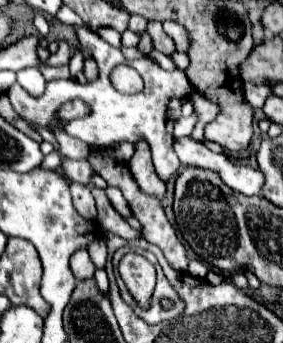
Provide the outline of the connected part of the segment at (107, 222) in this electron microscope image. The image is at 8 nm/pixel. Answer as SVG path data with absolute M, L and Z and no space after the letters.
M92 188L92 196L94 196L96 208L98 208L98 218L96 220L98 220L98 224L104 230L108 230L112 234L118 234L118 236L122 236L126 240L140 238L140 232L134 230L134 228L130 228L130 224L120 214L116 214L116 210L108 202L108 198L106 198L106 194L104 194L102 188Z

